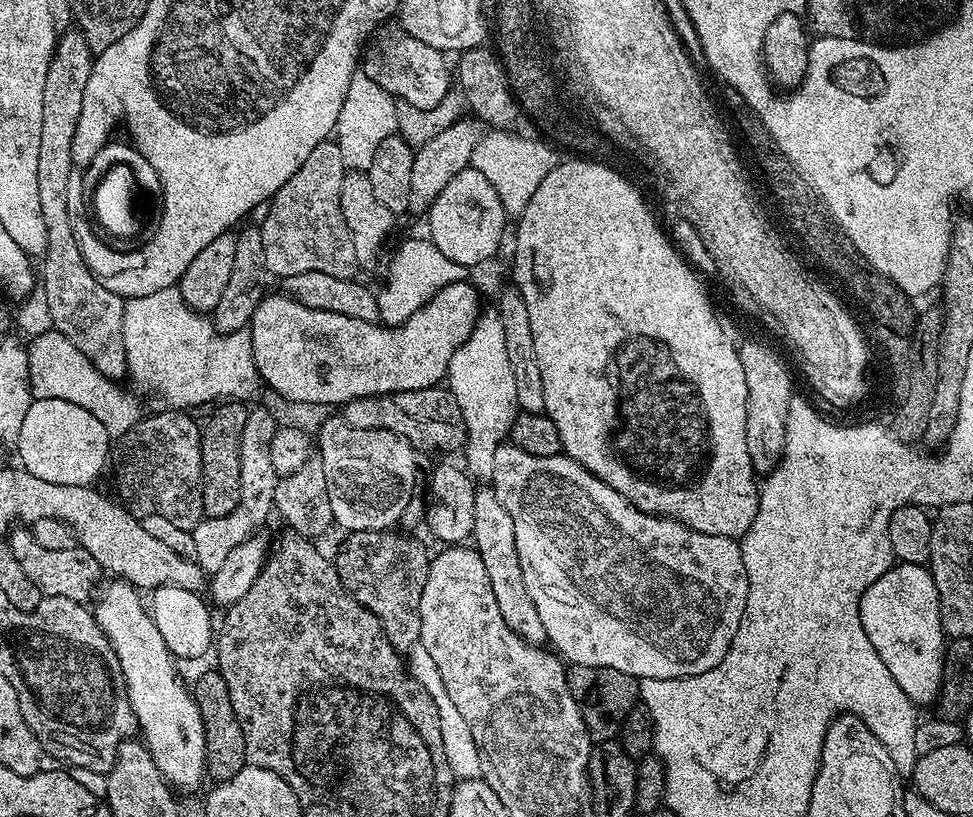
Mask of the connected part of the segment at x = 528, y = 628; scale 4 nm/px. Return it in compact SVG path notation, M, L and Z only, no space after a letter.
M491 486L475 489L474 528L470 540L482 558L482 566L486 566L490 590L494 590L494 599L498 602L502 618L506 618L506 626L510 626L510 630L514 630L514 634L521 636L528 644L543 645L548 639L546 626L542 626L542 618L538 618L538 610L534 610L534 602L530 602L530 594L526 591L522 562L518 562L518 546L514 546L514 522L510 514L506 514L506 506L498 502L498 494Z

